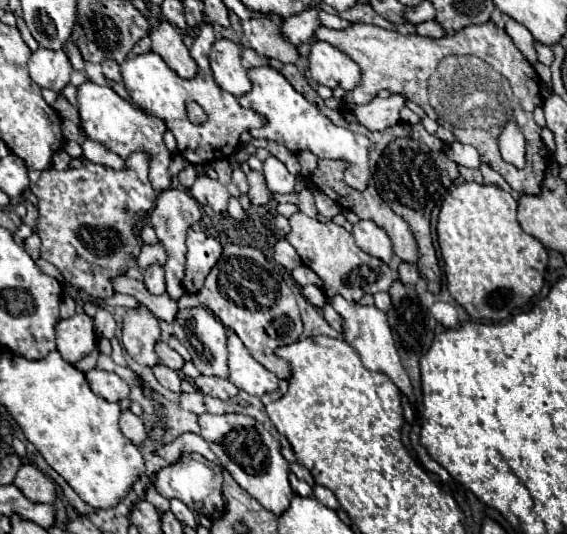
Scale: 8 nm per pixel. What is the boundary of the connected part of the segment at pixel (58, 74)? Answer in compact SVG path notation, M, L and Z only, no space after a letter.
M38 49L32 53L30 61L30 77L40 87L60 91L66 83L70 83L72 63L64 51L52 51L52 49Z

